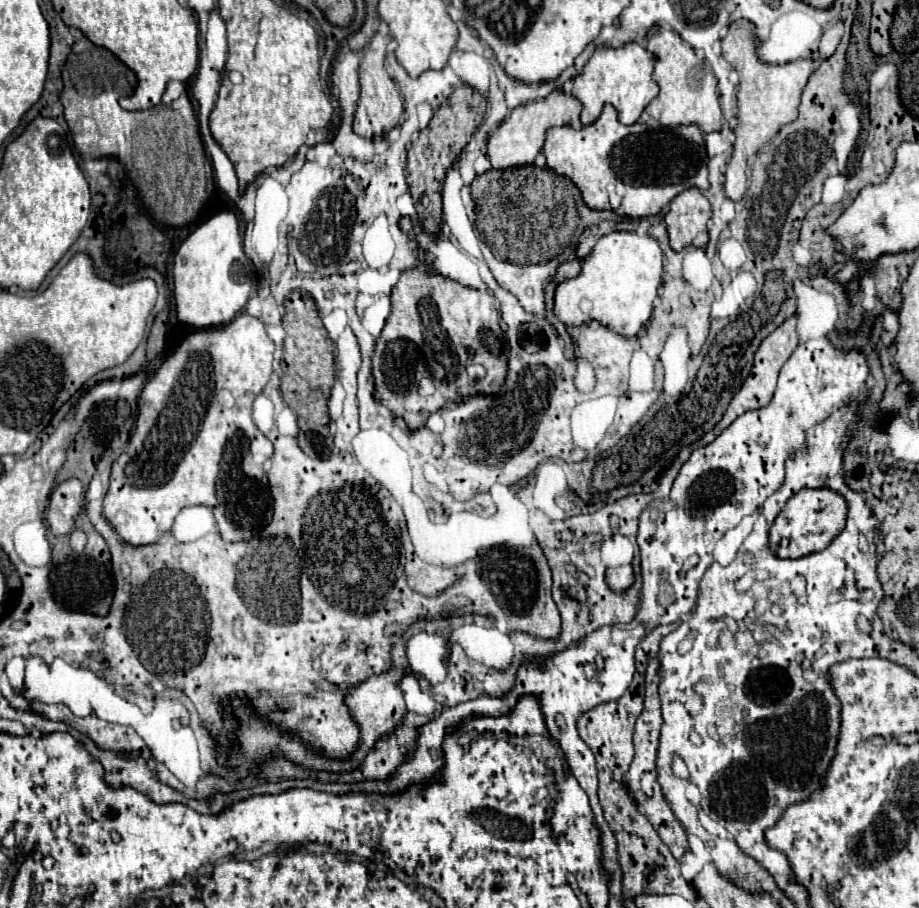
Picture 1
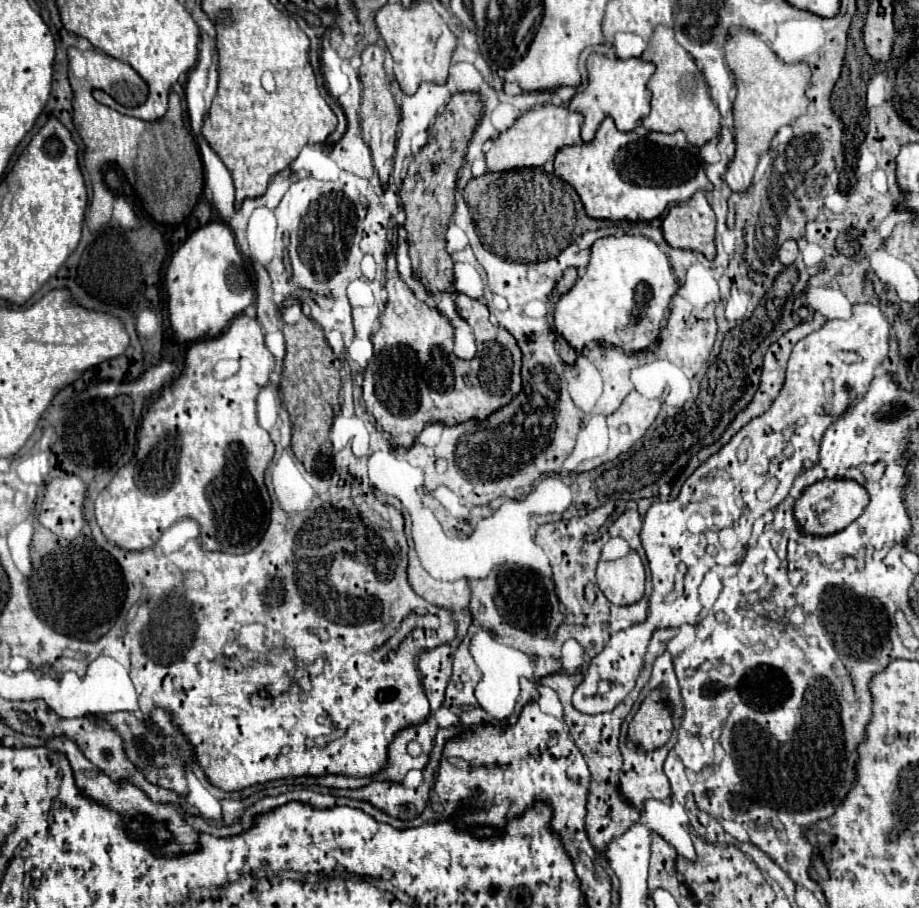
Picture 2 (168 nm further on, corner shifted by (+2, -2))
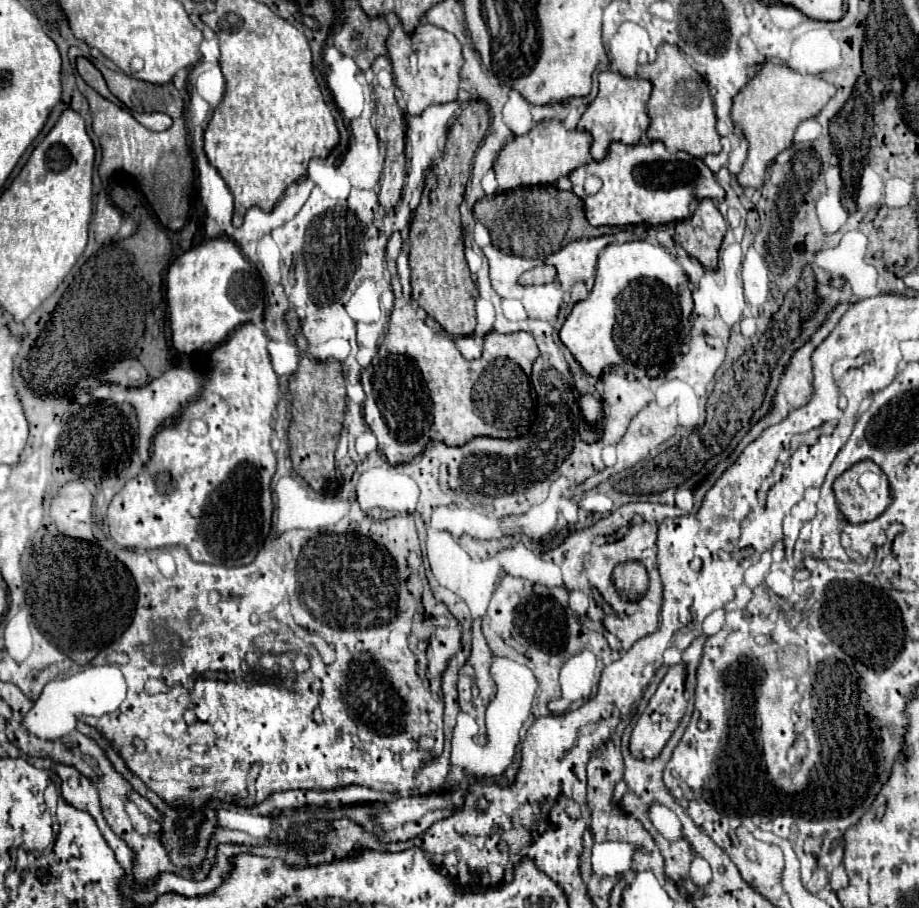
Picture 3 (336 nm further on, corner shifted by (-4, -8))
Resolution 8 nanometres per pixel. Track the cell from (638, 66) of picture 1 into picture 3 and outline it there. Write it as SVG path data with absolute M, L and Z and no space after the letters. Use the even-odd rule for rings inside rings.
M605 71L599 75L599 95L587 107L587 111L579 121L579 125L593 135L591 157L595 161L601 161L607 155L607 147L611 141L621 141L629 145L639 143L641 135L649 127L649 115L647 115L649 95L651 95L651 83L647 79L625 77L615 71Z

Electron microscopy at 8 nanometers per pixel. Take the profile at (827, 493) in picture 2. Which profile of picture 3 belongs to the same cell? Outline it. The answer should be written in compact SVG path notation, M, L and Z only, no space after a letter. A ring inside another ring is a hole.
M861 461L859 465L847 469L841 477L835 479L833 491L843 519L853 525L873 521L891 503L887 477L883 477L883 471L873 461ZM863 473L875 473L879 477L879 485L871 491L863 489L863 485L859 485L859 477Z

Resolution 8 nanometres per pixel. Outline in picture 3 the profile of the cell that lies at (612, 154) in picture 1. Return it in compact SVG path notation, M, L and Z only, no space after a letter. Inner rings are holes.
M613 141L609 145L607 157L601 161L591 161L587 165L577 167L575 171L569 173L569 181L573 183L573 193L583 201L585 205L585 217L591 225L637 225L637 223L649 223L649 225L663 225L663 223L673 223L673 221L681 221L689 215L689 203L695 197L697 189L697 181L701 179L701 175L705 175L705 169L709 169L703 159L697 159L685 151L677 151L671 153L665 149L665 145L661 141L651 141L647 145L625 145L621 141ZM587 177L599 177L603 187L599 193L595 195L587 195L585 193L585 179Z

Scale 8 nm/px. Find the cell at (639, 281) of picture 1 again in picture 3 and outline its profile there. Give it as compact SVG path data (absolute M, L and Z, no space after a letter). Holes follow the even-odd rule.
M645 241L611 243L599 253L595 287L565 319L559 337L585 373L599 377L605 367L621 367L635 377L657 377L681 353L691 329L689 279L677 257Z

